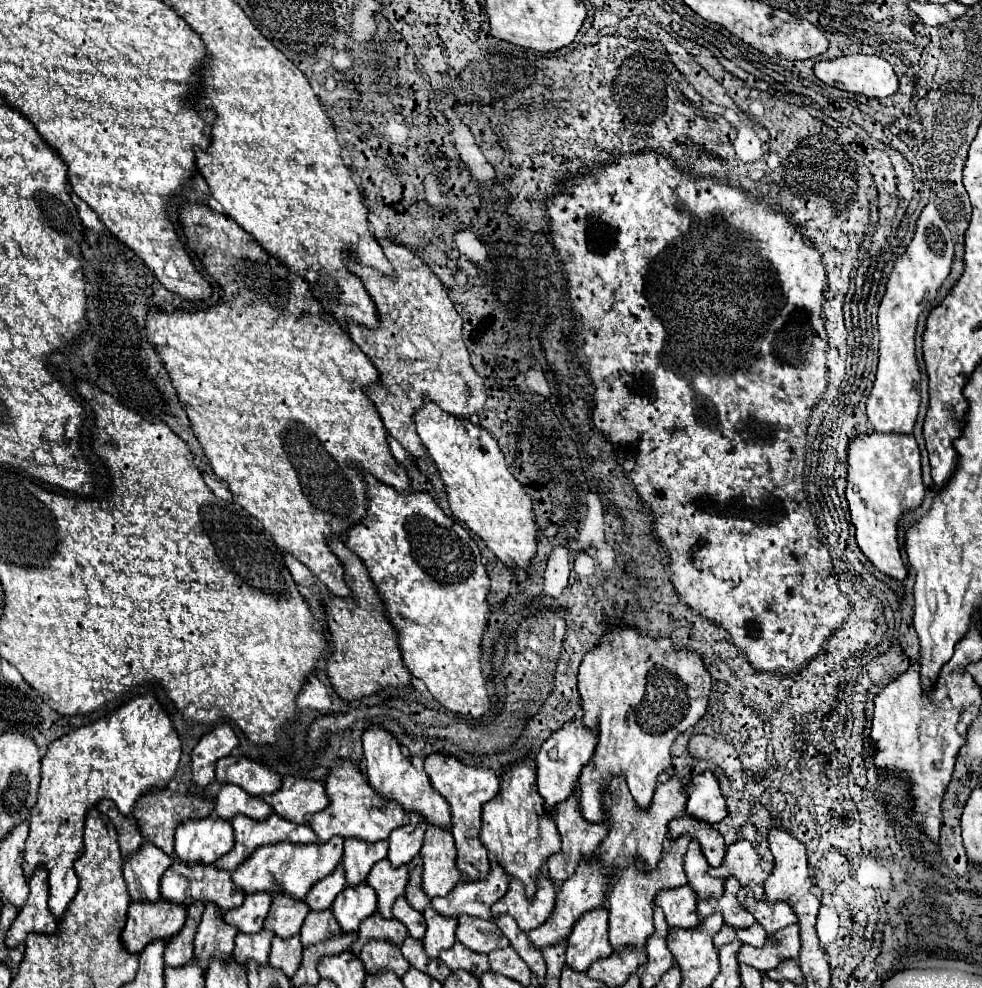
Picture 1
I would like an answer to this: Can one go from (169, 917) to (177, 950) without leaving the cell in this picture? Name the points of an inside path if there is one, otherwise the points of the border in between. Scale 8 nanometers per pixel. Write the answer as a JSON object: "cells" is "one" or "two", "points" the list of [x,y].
{"cells":"two","points":[[166,943],[172,941],[172,939],[174,939],[174,937],[176,937],[176,935],[178,935],[178,933],[183,929],[187,917],[186,907]]}

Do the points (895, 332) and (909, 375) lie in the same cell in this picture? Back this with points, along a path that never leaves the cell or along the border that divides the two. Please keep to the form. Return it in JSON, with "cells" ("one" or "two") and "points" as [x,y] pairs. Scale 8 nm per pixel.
{"cells":"one","points":[[905,354]]}

